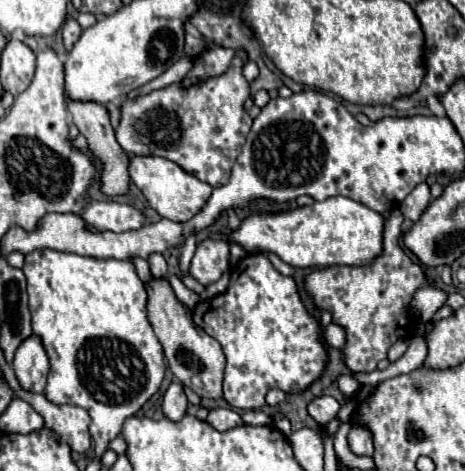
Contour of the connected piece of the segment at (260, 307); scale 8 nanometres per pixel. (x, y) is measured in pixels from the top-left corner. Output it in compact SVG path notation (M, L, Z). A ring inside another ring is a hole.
M247 255L231 273L229 289L223 295L201 301L193 309L193 321L219 341L223 347L227 365L223 379L223 399L235 409L259 409L265 405L265 393L273 387L285 393L299 393L309 387L325 369L325 347L319 341L319 325L305 311L297 285L291 277L281 275L265 255Z

